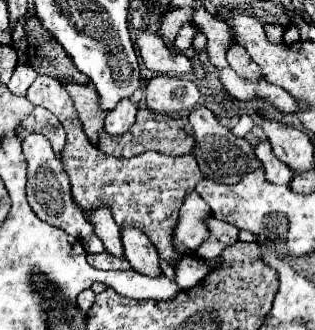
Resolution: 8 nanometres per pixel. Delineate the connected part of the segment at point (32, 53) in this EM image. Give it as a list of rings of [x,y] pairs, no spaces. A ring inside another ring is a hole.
[[[29,16],[25,24],[25,32],[27,32],[27,52],[25,54],[37,74],[49,74],[53,78],[71,80],[81,86],[89,84],[87,76],[83,76],[75,68],[75,64],[71,64],[71,58],[67,56],[67,52],[59,44],[55,44],[51,34],[45,32],[45,28],[39,24],[35,16]]]

